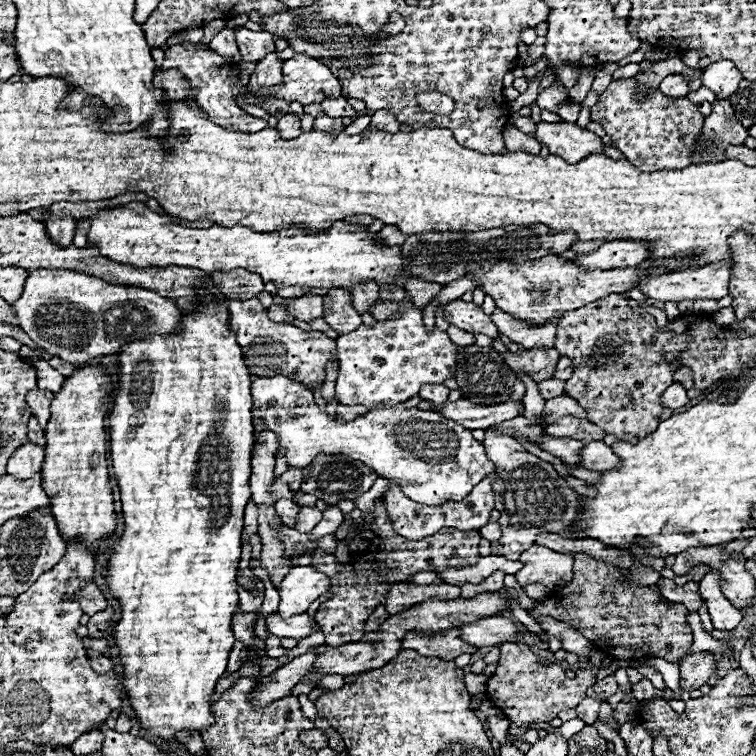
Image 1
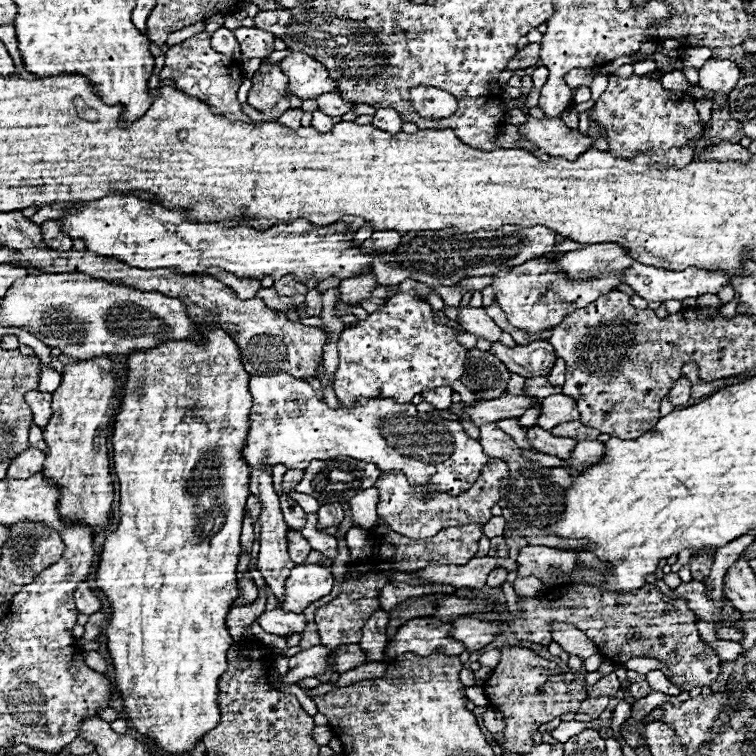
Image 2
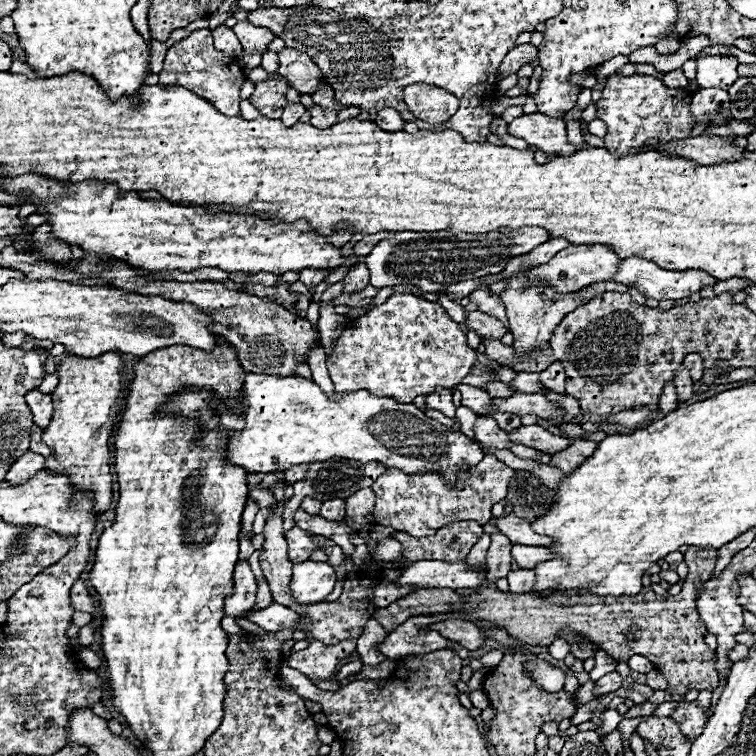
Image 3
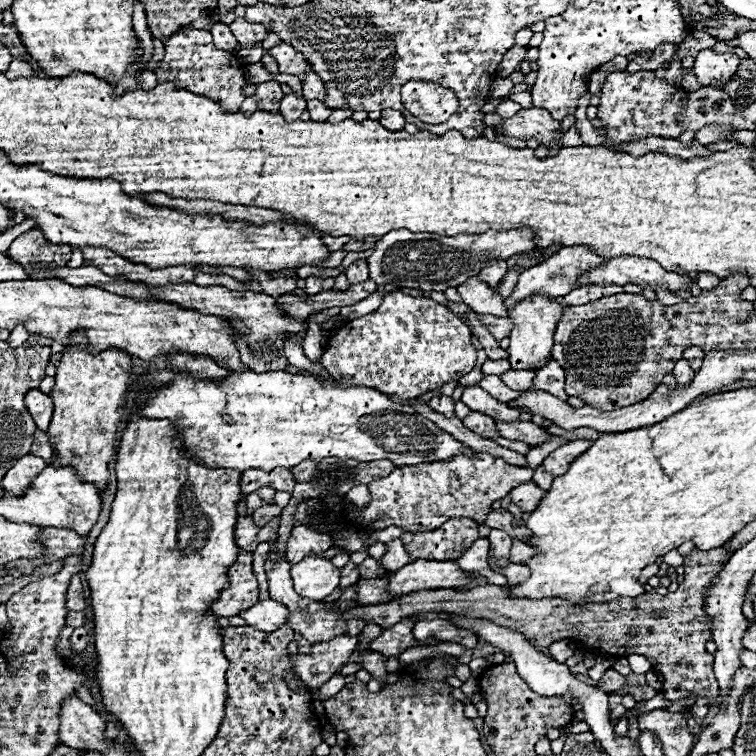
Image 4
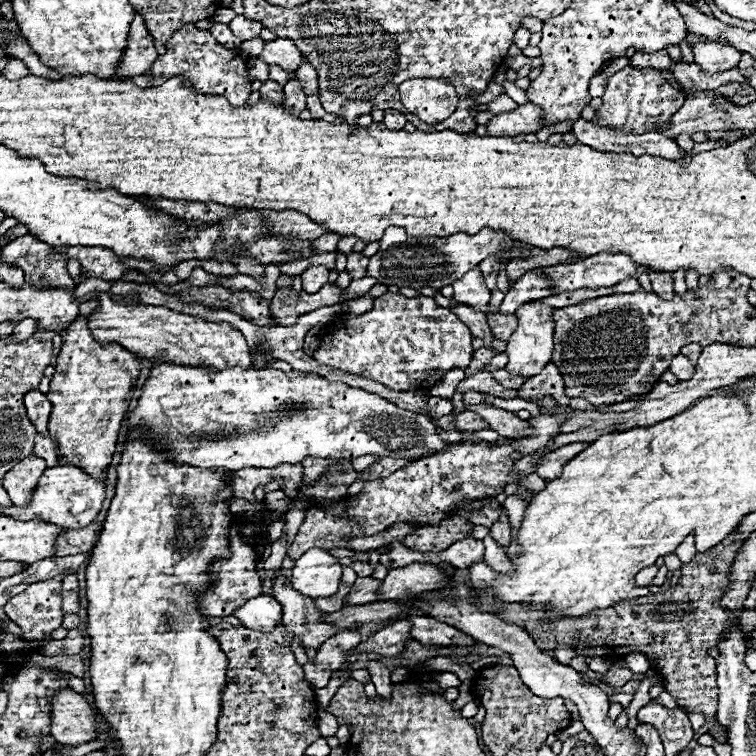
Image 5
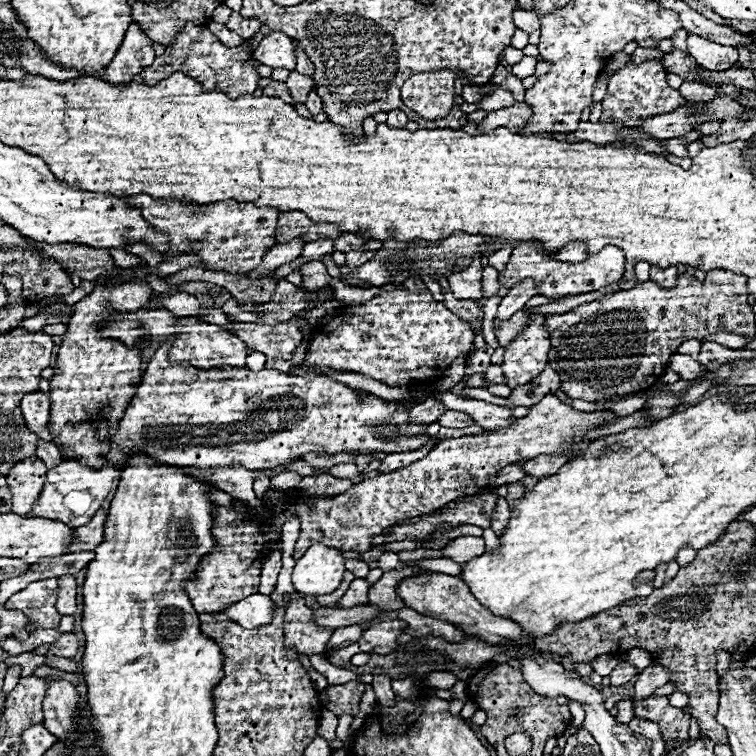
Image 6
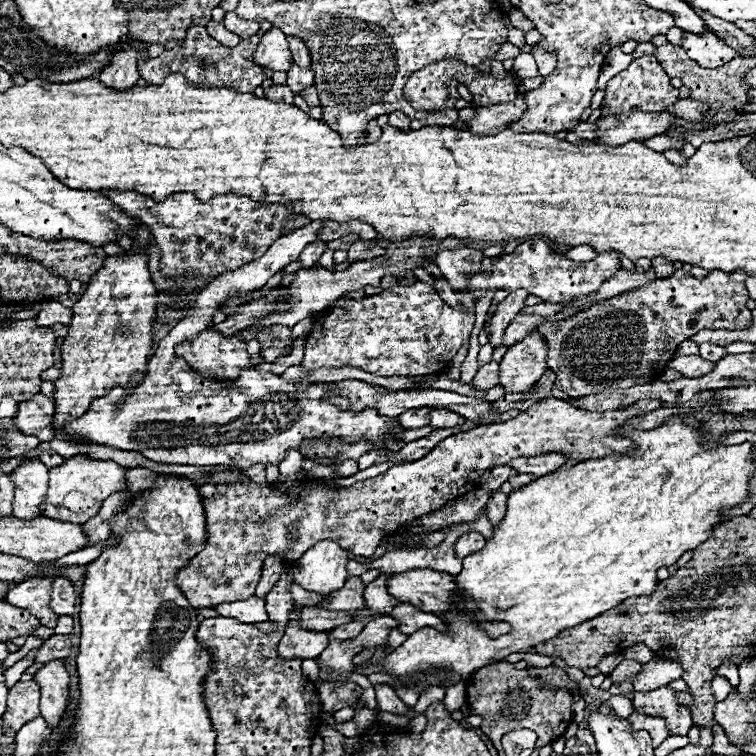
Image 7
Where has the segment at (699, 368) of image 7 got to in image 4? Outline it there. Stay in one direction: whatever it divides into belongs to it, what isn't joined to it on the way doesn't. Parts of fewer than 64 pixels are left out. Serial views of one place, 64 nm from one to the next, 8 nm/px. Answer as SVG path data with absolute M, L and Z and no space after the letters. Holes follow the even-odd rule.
M680 358L672 370L672 374L676 376L678 384L680 386L688 386L688 382L692 382L692 376L694 376L694 370L688 366L688 362L684 358Z

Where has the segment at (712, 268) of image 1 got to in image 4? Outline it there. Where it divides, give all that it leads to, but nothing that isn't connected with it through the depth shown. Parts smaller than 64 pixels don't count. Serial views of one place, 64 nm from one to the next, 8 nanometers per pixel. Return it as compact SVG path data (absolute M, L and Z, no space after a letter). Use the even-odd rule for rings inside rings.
M616 256L610 258L608 262L604 262L602 266L584 272L578 280L578 286L586 286L586 284L600 284L600 286L608 286L608 284L618 284L624 286L628 282L650 286L652 290L656 290L656 286L666 286L668 290L676 292L678 288L688 288L690 278L688 276L680 276L676 272L666 272L660 264L652 262L652 260L644 260L644 258L636 258L636 256Z

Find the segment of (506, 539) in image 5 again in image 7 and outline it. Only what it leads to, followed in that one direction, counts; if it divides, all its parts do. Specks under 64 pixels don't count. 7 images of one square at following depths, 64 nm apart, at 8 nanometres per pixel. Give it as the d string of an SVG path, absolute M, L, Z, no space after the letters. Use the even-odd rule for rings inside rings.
M494 490L494 492L492 492L492 496L490 496L490 500L488 500L488 520L490 520L492 524L500 522L500 518L504 516L506 500L508 500L508 496L506 496L504 492L500 492L500 490Z

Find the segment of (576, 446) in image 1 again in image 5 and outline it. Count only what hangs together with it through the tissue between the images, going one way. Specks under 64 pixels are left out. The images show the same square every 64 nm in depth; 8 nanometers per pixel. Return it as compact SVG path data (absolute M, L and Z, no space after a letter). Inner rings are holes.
M464 404L464 410L472 410L476 414L480 414L480 418L484 418L484 422L496 430L500 436L512 436L512 434L528 434L528 430L524 430L524 420L520 420L514 412L490 406L490 404Z

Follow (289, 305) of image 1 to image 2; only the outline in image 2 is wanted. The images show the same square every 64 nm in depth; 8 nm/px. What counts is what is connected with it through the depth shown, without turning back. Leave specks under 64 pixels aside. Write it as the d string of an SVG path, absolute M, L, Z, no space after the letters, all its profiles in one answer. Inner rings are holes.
M273 287L260 288L257 295L259 298L262 298L262 300L264 300L269 308L277 311L282 311L284 313L287 313L289 305L293 304L290 297L282 297L278 295ZM308 290L304 304L306 304L306 314L308 314L308 316L318 316L318 314L320 314L320 304L322 304L320 292Z

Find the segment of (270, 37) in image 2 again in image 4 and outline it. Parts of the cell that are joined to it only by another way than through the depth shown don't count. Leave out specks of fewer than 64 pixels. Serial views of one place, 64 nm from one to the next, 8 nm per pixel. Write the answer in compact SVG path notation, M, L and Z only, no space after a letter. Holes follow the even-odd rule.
M236 18L232 24L230 24L230 30L232 34L238 38L238 42L242 46L254 46L254 44L260 44L266 36L266 28L262 24L252 24L252 22L246 22L244 18Z

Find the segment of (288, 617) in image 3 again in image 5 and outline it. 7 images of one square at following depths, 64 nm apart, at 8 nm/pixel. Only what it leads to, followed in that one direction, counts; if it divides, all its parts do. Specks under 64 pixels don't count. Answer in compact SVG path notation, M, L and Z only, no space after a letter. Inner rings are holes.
M260 594L260 596L244 602L240 608L236 608L232 612L232 616L236 616L242 622L242 626L268 632L280 622L282 606L272 596Z

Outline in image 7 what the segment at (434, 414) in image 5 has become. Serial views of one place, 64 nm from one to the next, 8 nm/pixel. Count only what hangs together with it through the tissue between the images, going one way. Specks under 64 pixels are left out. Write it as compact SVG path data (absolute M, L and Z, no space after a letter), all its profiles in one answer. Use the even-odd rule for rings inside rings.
M420 408L420 410L406 410L404 414L398 416L402 428L424 428L428 426L428 410L430 408Z

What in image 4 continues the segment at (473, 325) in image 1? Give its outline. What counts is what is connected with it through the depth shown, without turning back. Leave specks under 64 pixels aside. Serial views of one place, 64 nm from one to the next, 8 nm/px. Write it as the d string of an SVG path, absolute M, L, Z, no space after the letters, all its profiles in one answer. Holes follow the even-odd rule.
M480 314L480 320L490 328L490 334L496 340L508 338L510 330L512 330L512 318L502 318L502 316L492 316L492 314Z

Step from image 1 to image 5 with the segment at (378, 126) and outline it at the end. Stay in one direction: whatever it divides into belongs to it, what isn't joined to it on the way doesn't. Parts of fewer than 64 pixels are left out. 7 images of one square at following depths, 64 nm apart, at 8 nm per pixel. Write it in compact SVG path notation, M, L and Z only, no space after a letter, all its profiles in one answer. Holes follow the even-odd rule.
M386 110L384 114L386 114L386 116L384 116L384 124L386 124L390 130L400 130L400 128L404 128L406 118L404 118L402 112L398 112L398 110Z

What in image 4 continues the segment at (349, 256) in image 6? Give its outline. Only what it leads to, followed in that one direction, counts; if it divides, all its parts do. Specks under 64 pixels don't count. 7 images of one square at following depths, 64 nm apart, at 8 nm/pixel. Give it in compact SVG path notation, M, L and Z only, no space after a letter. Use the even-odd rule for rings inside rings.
M356 260L346 268L346 276L350 280L350 284L358 284L364 282L368 278L368 262L366 260Z

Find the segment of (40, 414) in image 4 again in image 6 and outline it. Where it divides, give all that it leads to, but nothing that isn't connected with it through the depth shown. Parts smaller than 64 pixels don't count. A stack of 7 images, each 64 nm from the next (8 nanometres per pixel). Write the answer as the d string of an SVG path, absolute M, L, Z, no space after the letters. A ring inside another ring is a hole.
M44 392L26 394L22 398L22 416L26 422L26 428L34 432L42 440L52 440L52 434L48 432L48 420L50 420L50 398Z

